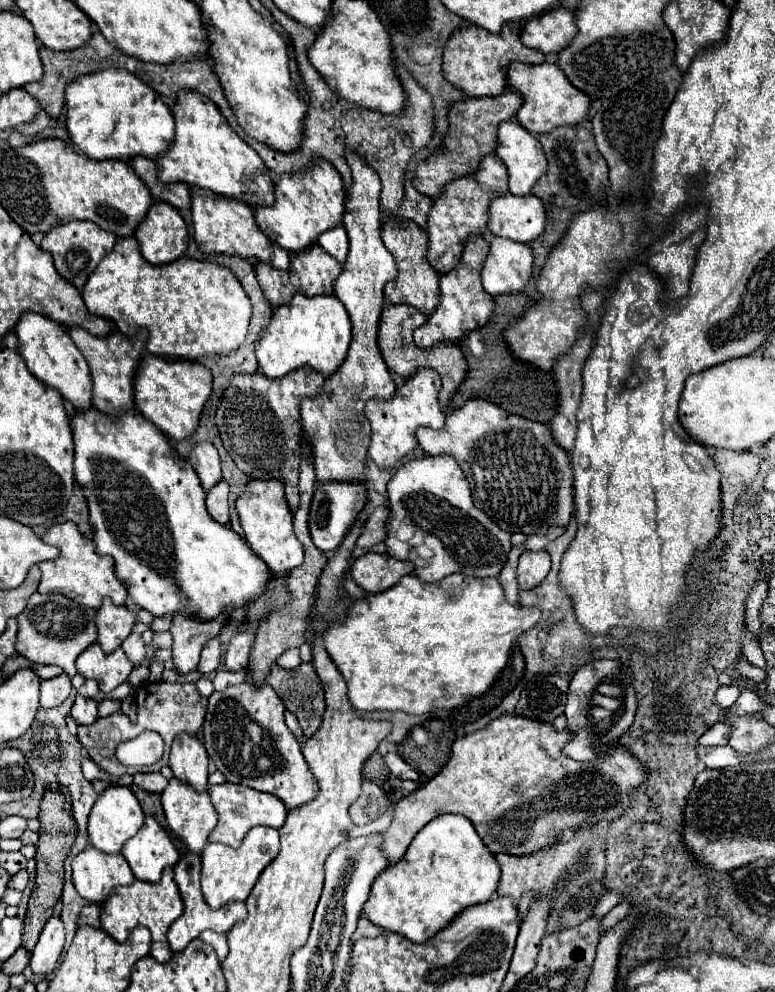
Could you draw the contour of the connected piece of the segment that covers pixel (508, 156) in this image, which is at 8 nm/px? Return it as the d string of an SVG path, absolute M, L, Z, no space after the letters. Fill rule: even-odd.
M515 120L499 124L495 156L507 166L509 192L517 196L529 194L547 168L539 140Z

